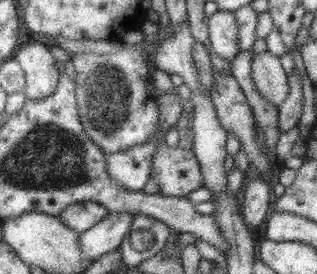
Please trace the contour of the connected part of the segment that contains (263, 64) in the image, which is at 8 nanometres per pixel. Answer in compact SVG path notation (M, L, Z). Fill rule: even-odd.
M261 53L251 59L251 79L265 102L278 107L288 94L287 76L276 56Z

